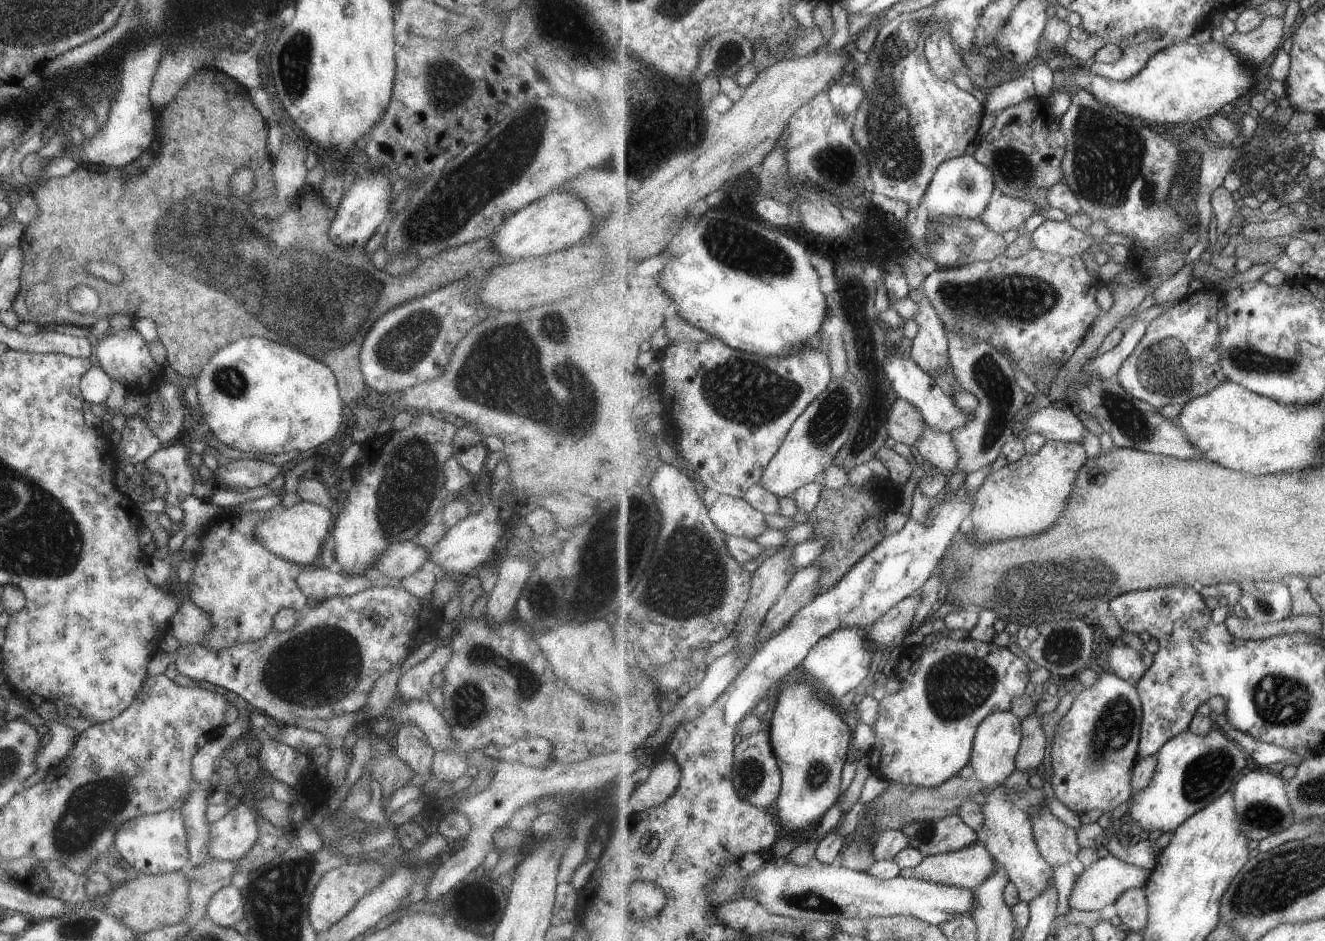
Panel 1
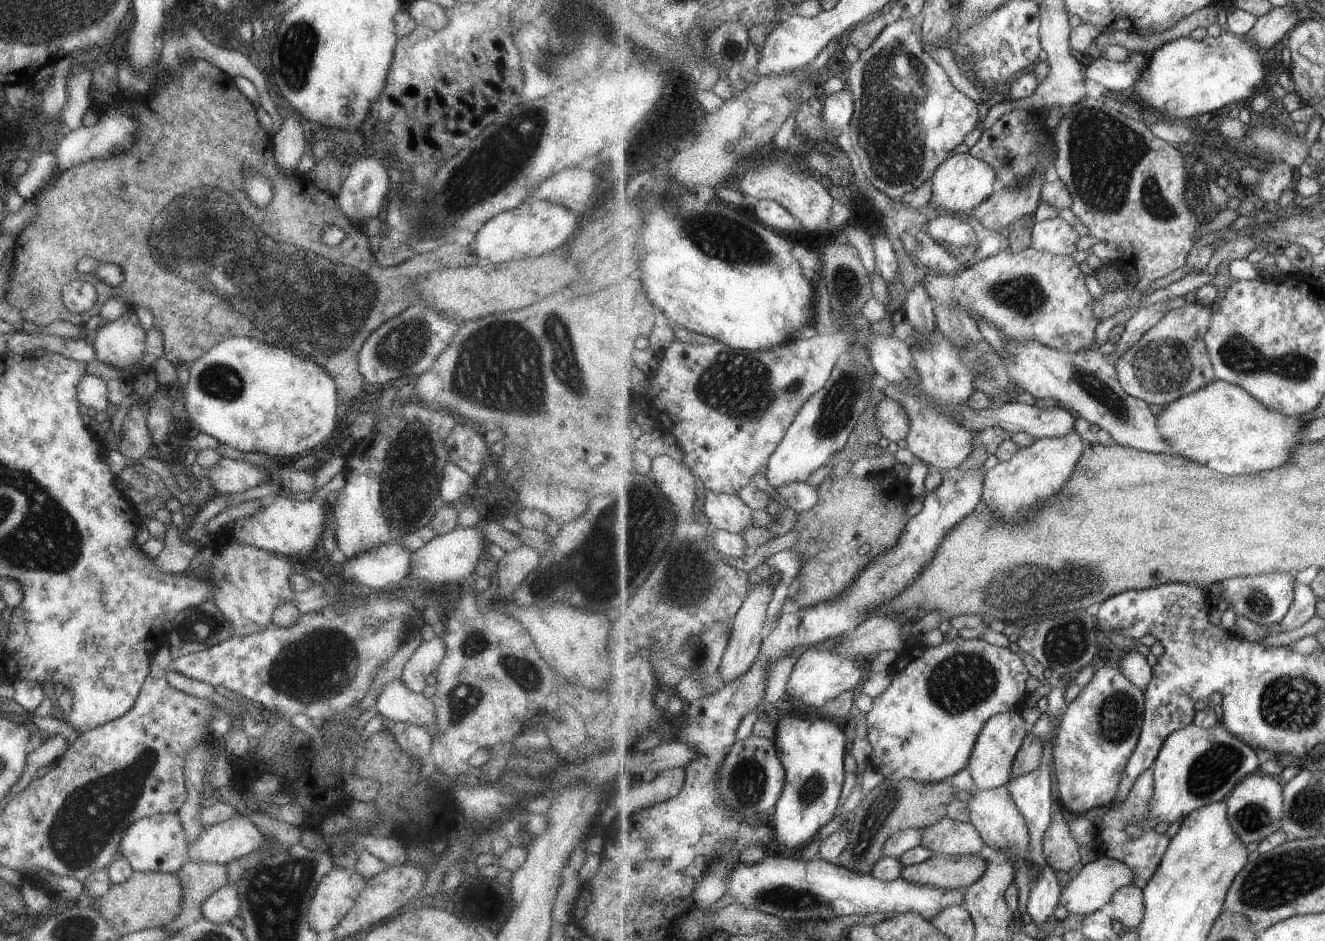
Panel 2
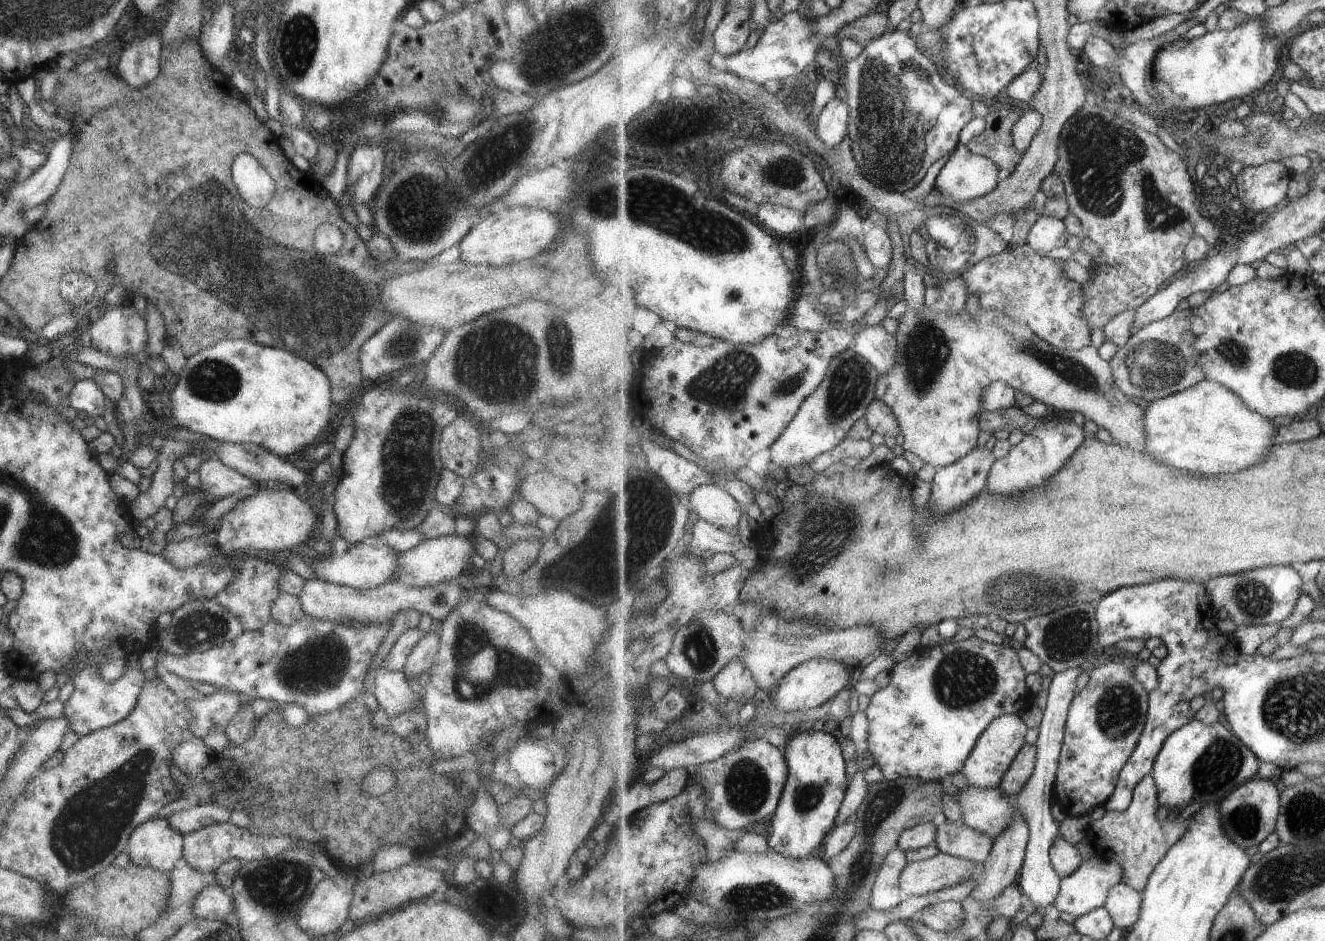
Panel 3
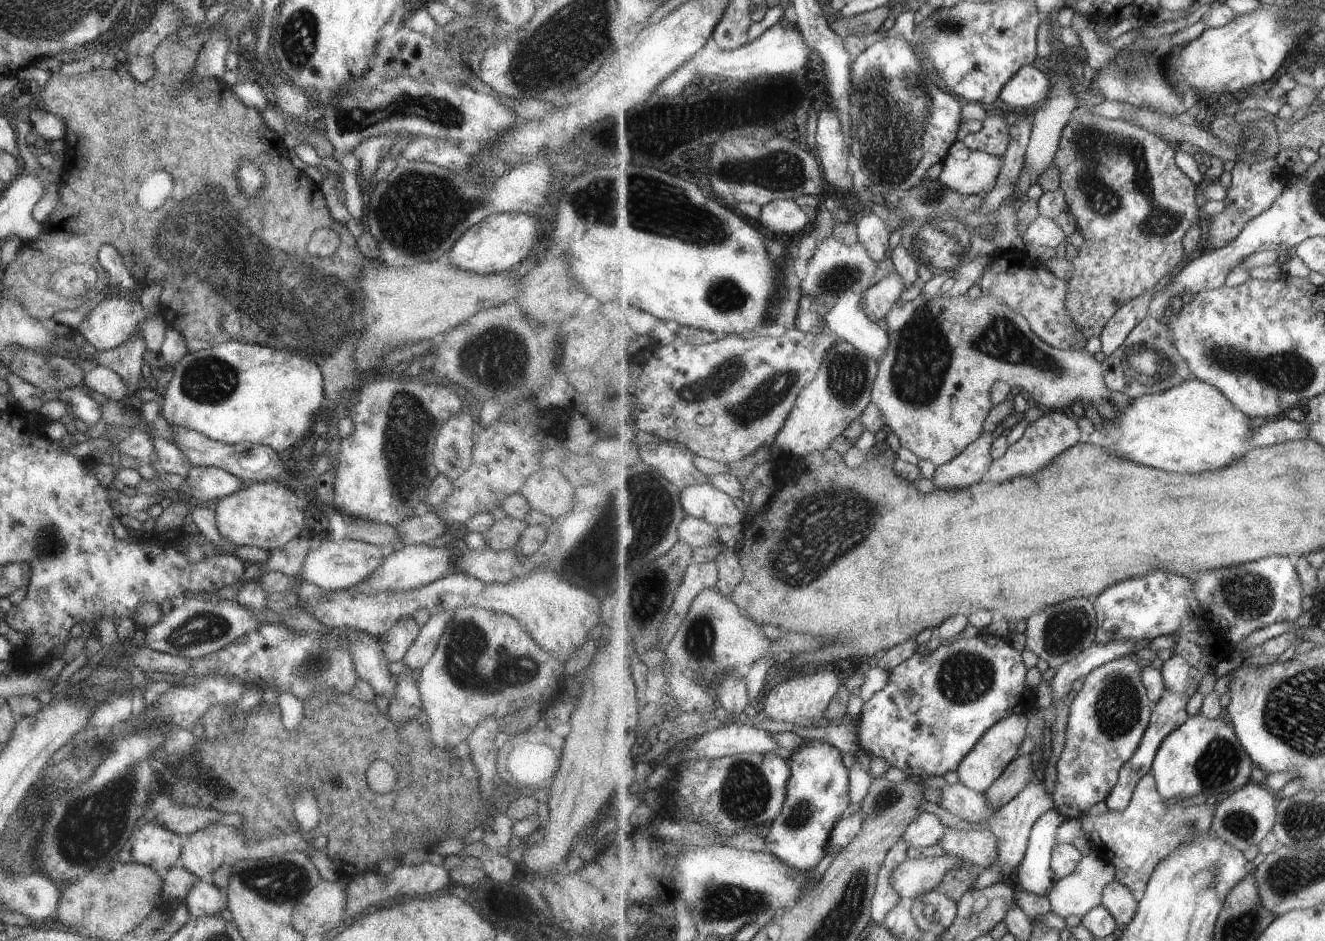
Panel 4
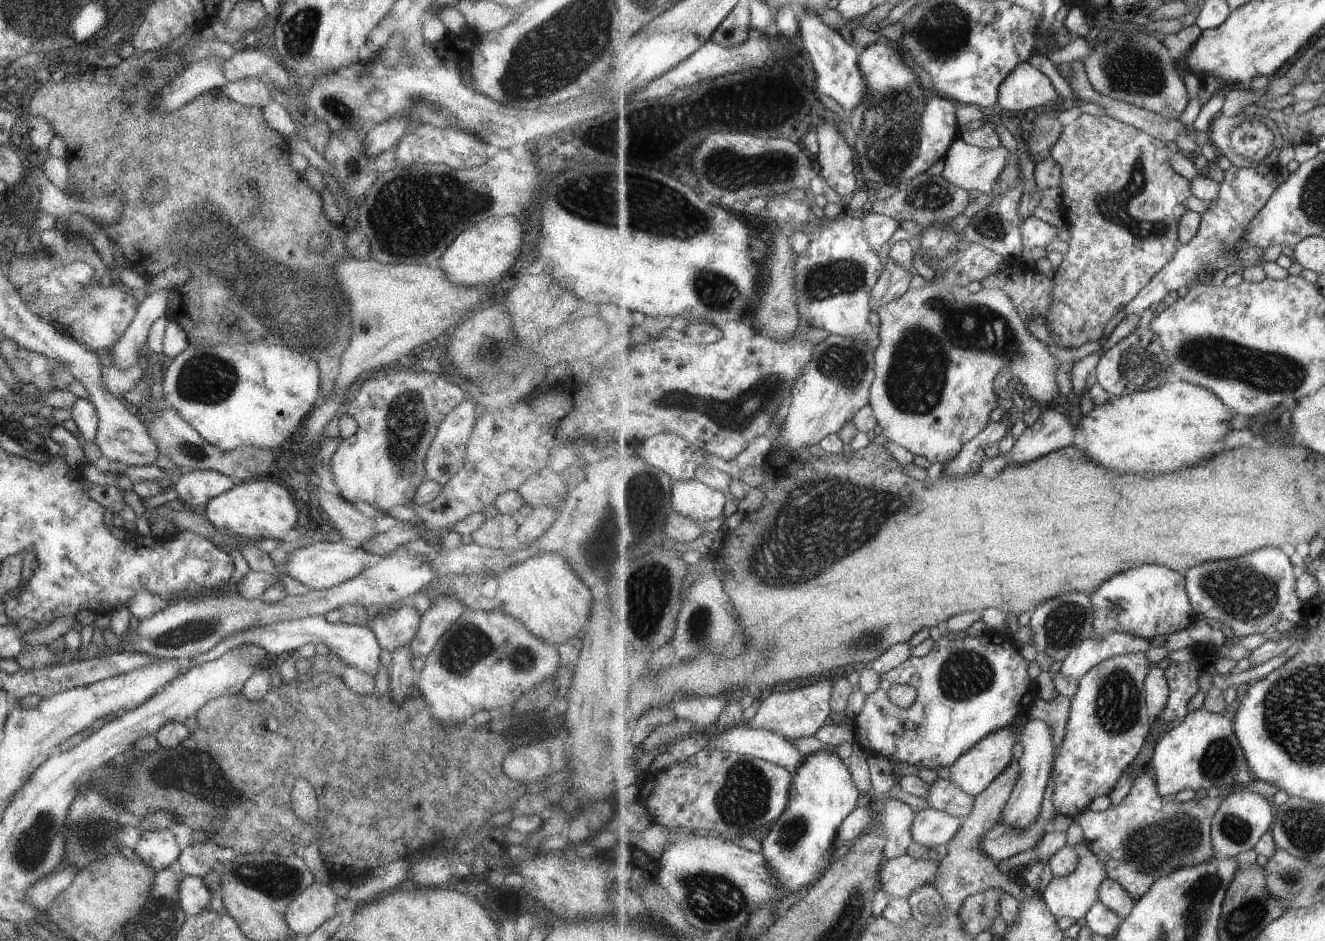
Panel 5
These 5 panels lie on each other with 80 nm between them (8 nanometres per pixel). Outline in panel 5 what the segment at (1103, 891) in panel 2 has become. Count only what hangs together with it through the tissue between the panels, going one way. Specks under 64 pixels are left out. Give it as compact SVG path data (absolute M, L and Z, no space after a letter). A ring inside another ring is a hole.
M1080 842L1071 846L1079 854L1079 865L1077 870L1067 877L1056 877L1051 880L1051 884L1042 893L1047 907L1058 919L1061 917L1074 918L1076 921L1085 919L1091 908L1099 901L1099 886L1109 878L1107 868L1103 862L1089 849L1087 843Z

